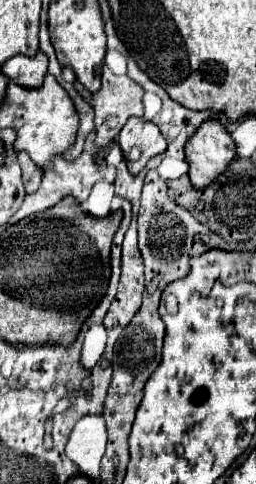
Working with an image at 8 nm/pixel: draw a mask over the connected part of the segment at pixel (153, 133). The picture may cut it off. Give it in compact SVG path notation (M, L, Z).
M131 117L119 133L119 147L123 151L129 173L137 175L145 163L167 149L167 141L153 121Z

